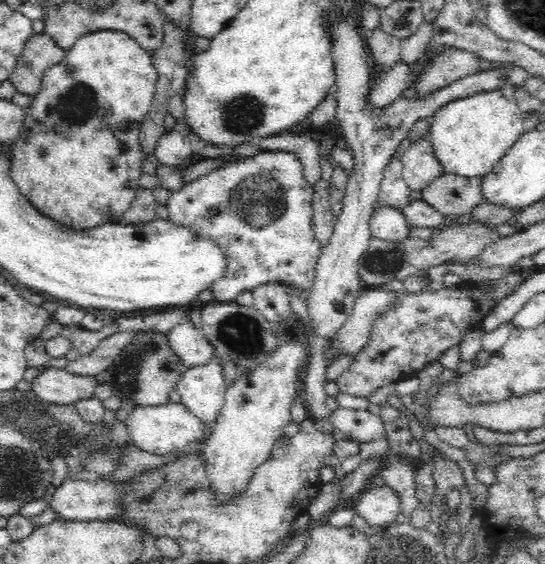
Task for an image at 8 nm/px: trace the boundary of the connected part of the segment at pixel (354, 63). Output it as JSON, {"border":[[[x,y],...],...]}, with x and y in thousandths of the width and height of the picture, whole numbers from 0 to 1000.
{"border":[[[628,37],[607,50],[607,62],[611,62],[611,105],[615,105],[615,122],[618,122],[615,128],[618,186],[613,216],[626,223],[631,245],[628,257],[644,268],[648,298],[639,305],[628,371],[617,383],[611,418],[604,433],[591,438],[585,468],[578,479],[578,500],[565,520],[563,544],[571,555],[571,576],[596,603],[618,592],[626,578],[633,574],[657,521],[668,511],[657,489],[653,465],[664,450],[670,450],[683,422],[677,397],[681,397],[688,372],[697,369],[699,319],[703,319],[706,296],[719,284],[721,273],[728,270],[732,254],[747,243],[761,215],[791,209],[817,184],[842,177],[842,174],[916,158],[930,149],[923,138],[934,131],[932,121],[901,121],[839,140],[824,152],[774,168],[772,165],[741,167],[732,174],[728,186],[706,190],[695,197],[670,179],[684,137],[684,121],[661,55],[639,39]]]}

